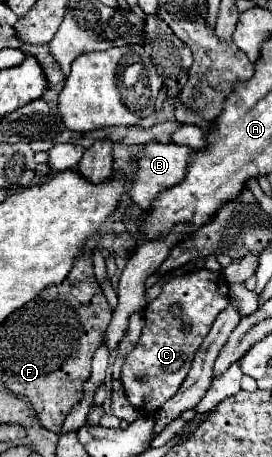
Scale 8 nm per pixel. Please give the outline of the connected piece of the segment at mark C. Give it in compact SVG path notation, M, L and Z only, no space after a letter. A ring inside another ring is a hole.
M208 269L190 271L182 277L170 279L164 287L160 297L146 305L144 329L140 341L130 351L122 367L122 385L130 403L142 413L152 415L156 409L162 407L182 385L190 371L190 363L194 353L202 345L204 337L208 335L216 315L228 305L230 289L222 273L214 273ZM170 305L182 305L182 315L172 317Z

